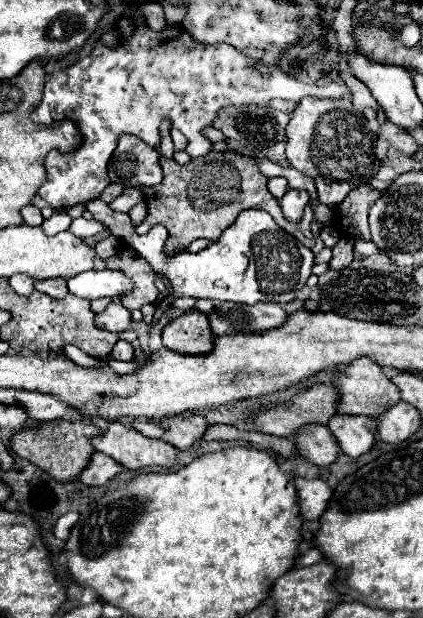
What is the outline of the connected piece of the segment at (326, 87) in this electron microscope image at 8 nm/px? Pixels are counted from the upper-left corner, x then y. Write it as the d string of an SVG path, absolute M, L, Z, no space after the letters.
M145 27L145 29L135 29L135 33L133 33L127 41L121 41L117 49L109 49L109 47L105 47L105 45L95 45L95 49L91 51L91 55L87 55L85 59L81 59L81 61L75 63L73 67L63 69L63 71L55 71L55 73L47 75L47 79L45 79L43 101L41 101L41 105L31 113L31 119L35 119L35 123L53 123L53 121L59 121L59 119L69 119L69 121L73 121L73 123L77 125L77 129L79 129L79 133L81 133L81 137L83 137L81 145L79 145L75 151L69 151L69 153L49 151L49 153L47 153L47 157L45 157L47 181L39 187L39 195L41 195L41 197L49 203L49 207L55 209L55 211L65 211L65 209L69 209L69 207L73 207L73 205L77 205L77 203L87 203L87 201L97 199L97 197L101 195L101 191L111 183L111 181L109 181L109 175L107 175L107 161L109 161L109 157L111 157L111 153L113 153L113 147L117 145L119 135L123 135L123 133L131 133L131 135L137 135L139 139L143 139L145 143L157 147L157 145L159 145L159 139L161 139L161 137L159 137L159 125L161 125L163 119L171 119L173 127L179 129L179 131L187 137L187 141L189 141L189 143L187 143L187 153L195 159L195 157L207 155L207 153L211 151L211 143L209 143L209 139L205 139L205 137L201 135L201 129L205 129L205 127L209 127L209 125L213 123L213 119L215 119L219 107L223 107L223 105L243 105L243 103L267 105L273 97L291 99L291 101L299 101L299 99L303 99L303 97L306 96L340 99L349 94L348 88L343 83L337 83L337 81L319 81L319 83L315 83L315 81L311 81L305 69L301 69L295 77L289 79L287 75L283 75L281 69L275 69L271 75L261 75L261 73L255 71L253 63L255 63L255 59L245 57L245 55L243 55L241 51L237 51L233 45L227 45L227 43L219 43L219 45L203 45L203 43L195 43L195 39L191 39L191 35L187 35L187 31L183 31L183 27L167 27L167 29L163 29L163 31L151 31L149 27Z

